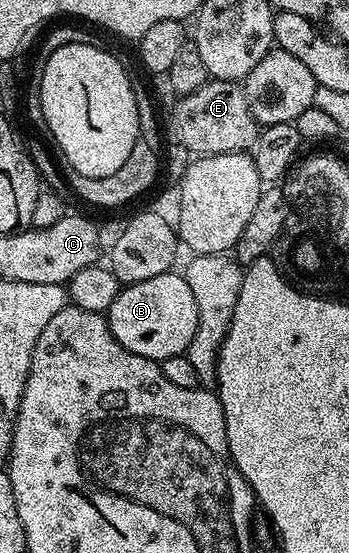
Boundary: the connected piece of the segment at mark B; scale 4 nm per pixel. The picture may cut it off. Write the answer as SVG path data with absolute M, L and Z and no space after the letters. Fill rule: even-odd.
M181 273L152 276L152 280L131 282L119 289L110 305L108 321L112 336L124 349L160 364L172 356L185 354L192 344L198 327L196 299Z

